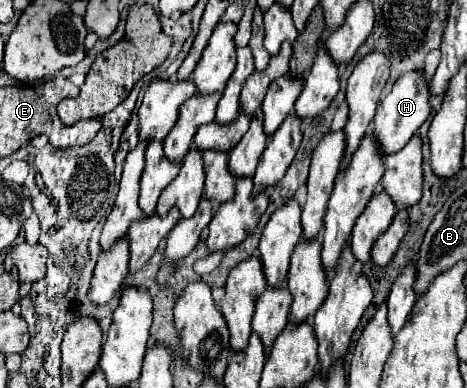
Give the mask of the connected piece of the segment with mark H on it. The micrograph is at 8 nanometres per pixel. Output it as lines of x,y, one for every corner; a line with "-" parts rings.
405,73
393,83
393,89
379,103
375,119
373,119
375,137
377,137
379,145
381,145
383,155
395,153
395,151
403,149
403,145
407,145
407,141
413,137
413,133
421,127
421,123
431,113
429,97
431,97
431,91
429,91
429,83
427,83
423,73
421,73
421,81
419,81
419,73

